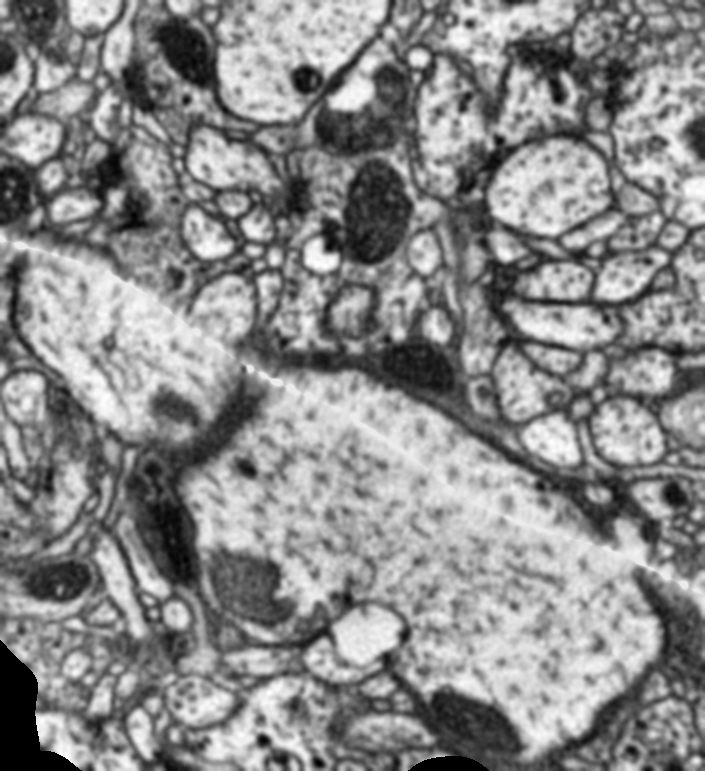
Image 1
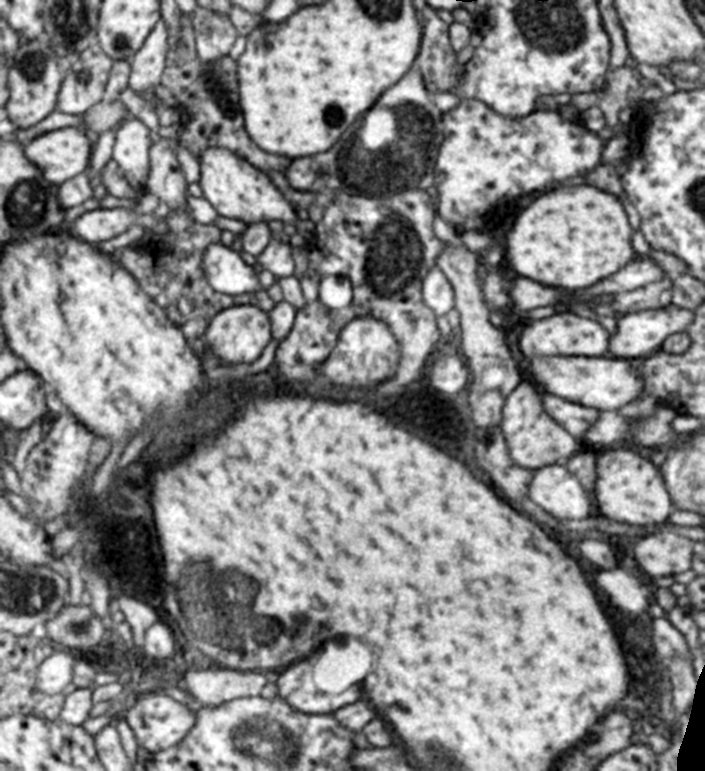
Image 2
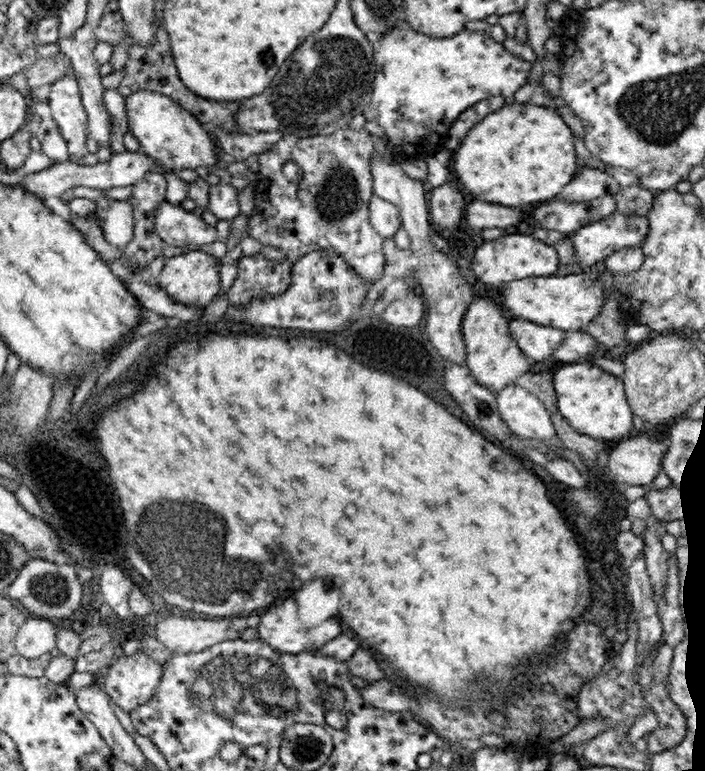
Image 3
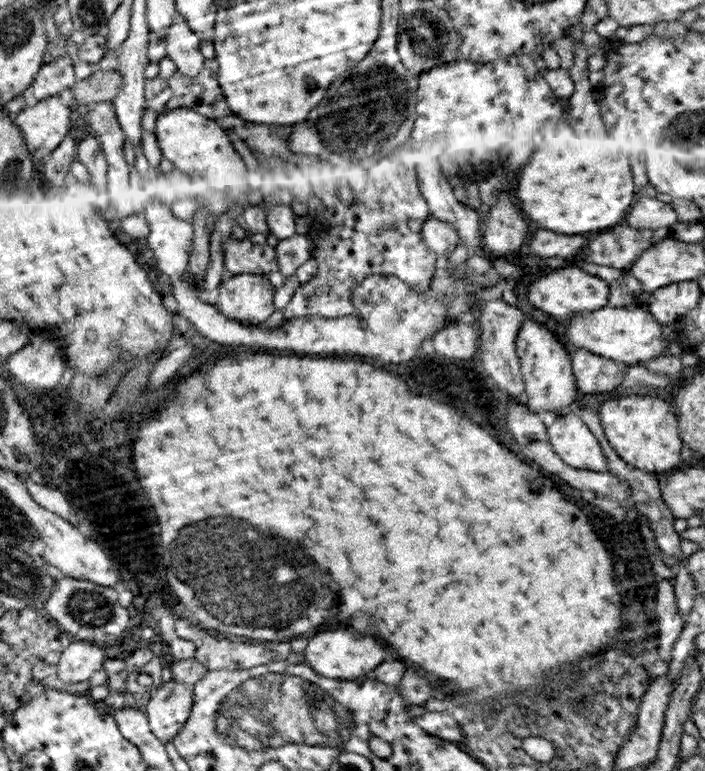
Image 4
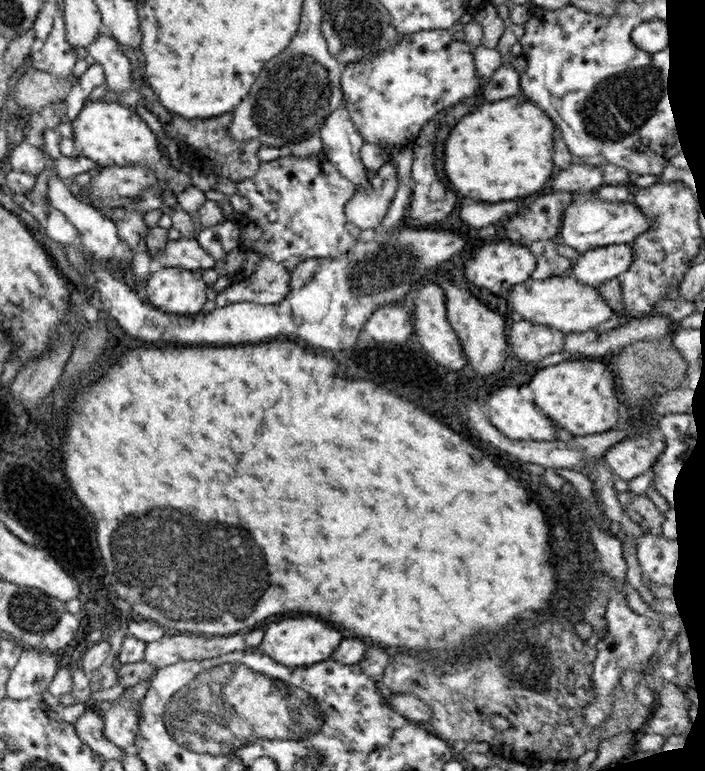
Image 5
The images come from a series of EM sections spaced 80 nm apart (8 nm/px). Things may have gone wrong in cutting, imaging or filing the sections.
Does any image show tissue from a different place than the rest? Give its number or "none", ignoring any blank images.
none

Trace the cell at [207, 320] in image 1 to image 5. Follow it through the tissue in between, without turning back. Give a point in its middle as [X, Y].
[172, 290]

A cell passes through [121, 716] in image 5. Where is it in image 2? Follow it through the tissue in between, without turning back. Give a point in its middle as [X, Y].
[157, 723]

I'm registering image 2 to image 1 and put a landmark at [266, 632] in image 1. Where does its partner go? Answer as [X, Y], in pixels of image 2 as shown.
[243, 658]

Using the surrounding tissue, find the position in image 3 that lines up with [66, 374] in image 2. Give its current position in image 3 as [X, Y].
[21, 337]

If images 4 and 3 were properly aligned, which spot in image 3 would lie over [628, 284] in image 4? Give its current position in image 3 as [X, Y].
[575, 252]

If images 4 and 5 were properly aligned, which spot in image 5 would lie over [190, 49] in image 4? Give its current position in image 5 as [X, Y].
[114, 49]

